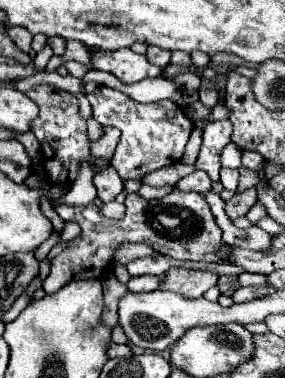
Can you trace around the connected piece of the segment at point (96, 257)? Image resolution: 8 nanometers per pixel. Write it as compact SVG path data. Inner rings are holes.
M172 191L162 199L146 201L138 193L126 195L126 213L122 219L108 219L100 213L100 209L90 203L86 207L66 207L58 205L56 213L74 221L82 227L82 233L74 239L74 245L64 249L52 261L52 271L44 279L44 291L54 293L62 289L72 279L100 279L110 271L110 263L114 253L124 243L146 243L152 249L180 261L220 261L216 249L222 241L222 231L214 225L214 217L210 213L210 205L200 193L182 193Z

